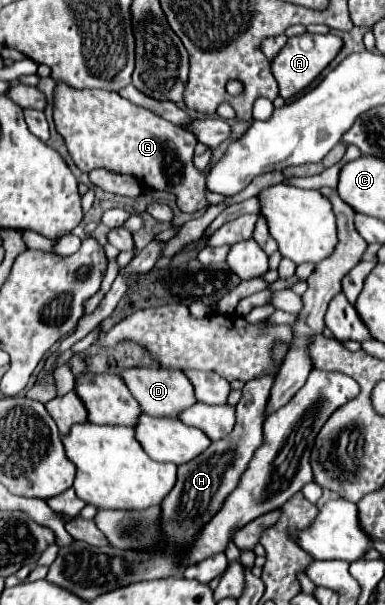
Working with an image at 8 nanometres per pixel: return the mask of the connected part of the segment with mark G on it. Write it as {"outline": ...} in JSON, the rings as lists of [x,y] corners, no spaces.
{"outline":[[[58,81],[54,87],[54,125],[82,173],[108,169],[136,177],[144,187],[174,193],[178,207],[186,213],[196,213],[208,205],[204,197],[206,175],[192,161],[198,139],[152,111],[128,103],[118,93],[106,89],[74,89]]]}

